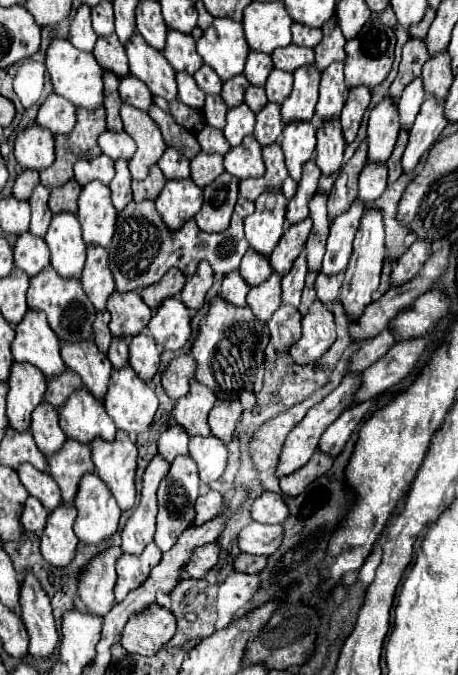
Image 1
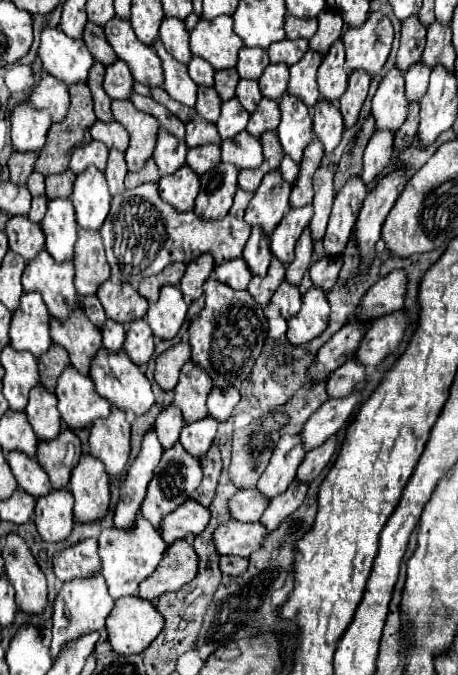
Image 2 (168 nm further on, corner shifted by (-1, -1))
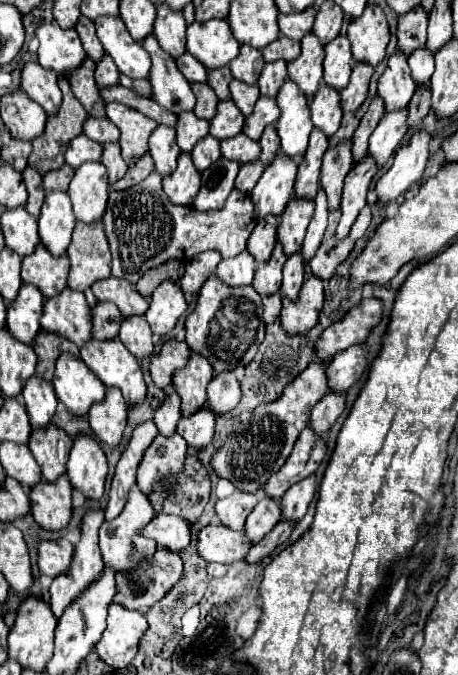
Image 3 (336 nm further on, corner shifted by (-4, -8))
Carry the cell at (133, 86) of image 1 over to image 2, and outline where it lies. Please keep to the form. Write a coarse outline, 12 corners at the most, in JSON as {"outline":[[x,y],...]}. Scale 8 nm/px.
{"outline":[[121,59],[105,67],[103,89],[129,99],[133,79]]}

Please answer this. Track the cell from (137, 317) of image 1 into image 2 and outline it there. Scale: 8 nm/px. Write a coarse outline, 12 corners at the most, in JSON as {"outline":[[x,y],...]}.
{"outline":[[105,281],[97,297],[109,319],[143,319],[147,301],[123,283]]}

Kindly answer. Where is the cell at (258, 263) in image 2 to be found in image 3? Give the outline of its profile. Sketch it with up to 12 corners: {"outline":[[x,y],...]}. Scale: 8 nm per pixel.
{"outline":[[278,218],[258,222],[248,252],[266,264],[276,246]]}

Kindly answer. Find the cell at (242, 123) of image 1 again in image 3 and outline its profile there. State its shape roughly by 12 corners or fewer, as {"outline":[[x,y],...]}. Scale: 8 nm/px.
{"outline":[[232,100],[218,102],[210,134],[234,138],[244,128],[244,114]]}

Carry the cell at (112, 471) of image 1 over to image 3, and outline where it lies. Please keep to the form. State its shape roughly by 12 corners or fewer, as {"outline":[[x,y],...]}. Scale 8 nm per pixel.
{"outline":[[118,390],[90,410],[96,438],[116,448],[126,428],[126,402]]}

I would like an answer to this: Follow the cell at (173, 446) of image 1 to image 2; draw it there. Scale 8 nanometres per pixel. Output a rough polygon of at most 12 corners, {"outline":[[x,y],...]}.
{"outline":[[179,407],[161,409],[155,419],[159,443],[165,449],[179,441],[185,421]]}

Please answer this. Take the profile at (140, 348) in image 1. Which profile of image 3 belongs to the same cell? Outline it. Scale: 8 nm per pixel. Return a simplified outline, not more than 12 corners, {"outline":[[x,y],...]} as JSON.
{"outline":[[144,316],[124,318],[118,338],[138,360],[154,352]]}

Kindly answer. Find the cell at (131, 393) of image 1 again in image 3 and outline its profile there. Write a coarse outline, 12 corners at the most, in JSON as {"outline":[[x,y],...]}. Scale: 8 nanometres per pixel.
{"outline":[[118,338],[80,348],[80,358],[128,406],[146,400],[140,364]]}

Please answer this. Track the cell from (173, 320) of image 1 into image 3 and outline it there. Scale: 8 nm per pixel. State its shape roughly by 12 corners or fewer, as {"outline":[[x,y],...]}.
{"outline":[[162,282],[150,300],[146,320],[154,334],[174,330],[186,312],[176,282]]}

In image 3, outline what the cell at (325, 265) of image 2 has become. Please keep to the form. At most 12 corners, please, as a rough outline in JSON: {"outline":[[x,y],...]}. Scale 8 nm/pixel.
{"outline":[[348,238],[322,242],[310,260],[314,276],[328,282],[348,258]]}

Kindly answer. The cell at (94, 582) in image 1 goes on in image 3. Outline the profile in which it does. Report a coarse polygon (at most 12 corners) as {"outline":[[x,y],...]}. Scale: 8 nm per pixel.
{"outline":[[40,542],[38,566],[50,578],[68,574],[74,546]]}

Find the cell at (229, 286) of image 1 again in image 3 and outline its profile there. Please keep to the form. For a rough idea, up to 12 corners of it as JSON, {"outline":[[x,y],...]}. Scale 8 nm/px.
{"outline":[[248,252],[222,260],[216,276],[236,288],[250,286],[256,262]]}

